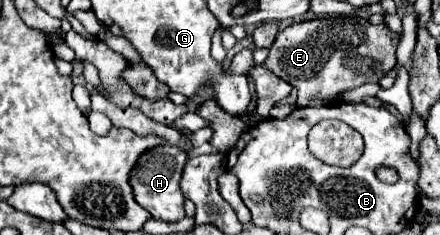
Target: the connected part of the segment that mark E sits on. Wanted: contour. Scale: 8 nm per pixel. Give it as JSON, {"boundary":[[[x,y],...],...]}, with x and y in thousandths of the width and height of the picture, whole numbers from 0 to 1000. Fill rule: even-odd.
{"boundary":[[[723,72],[664,98],[636,132],[600,277],[677,379],[682,455],[727,455],[741,421],[759,421],[777,387],[855,353],[877,319],[900,277],[909,166],[882,106],[850,106],[827,72]]]}

